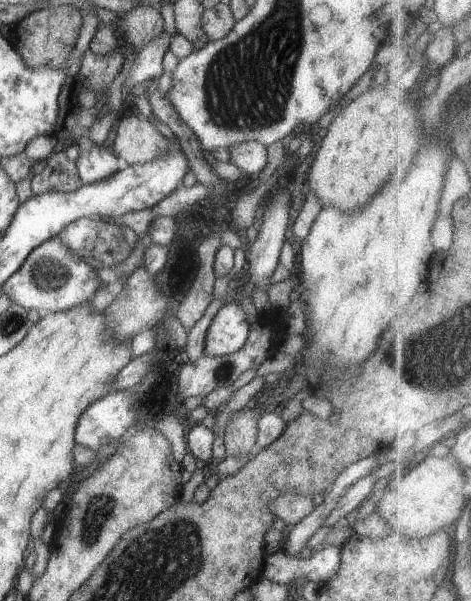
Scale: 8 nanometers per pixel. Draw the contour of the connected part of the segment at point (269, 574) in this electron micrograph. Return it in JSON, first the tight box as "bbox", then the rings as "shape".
{"bbox":[262,544,341,585],"shape":[[[328,544],[319,552],[313,553],[312,558],[300,559],[288,556],[284,551],[267,555],[262,570],[262,578],[280,585],[289,585],[296,578],[312,581],[323,585],[334,578],[340,570],[341,548]]]}

